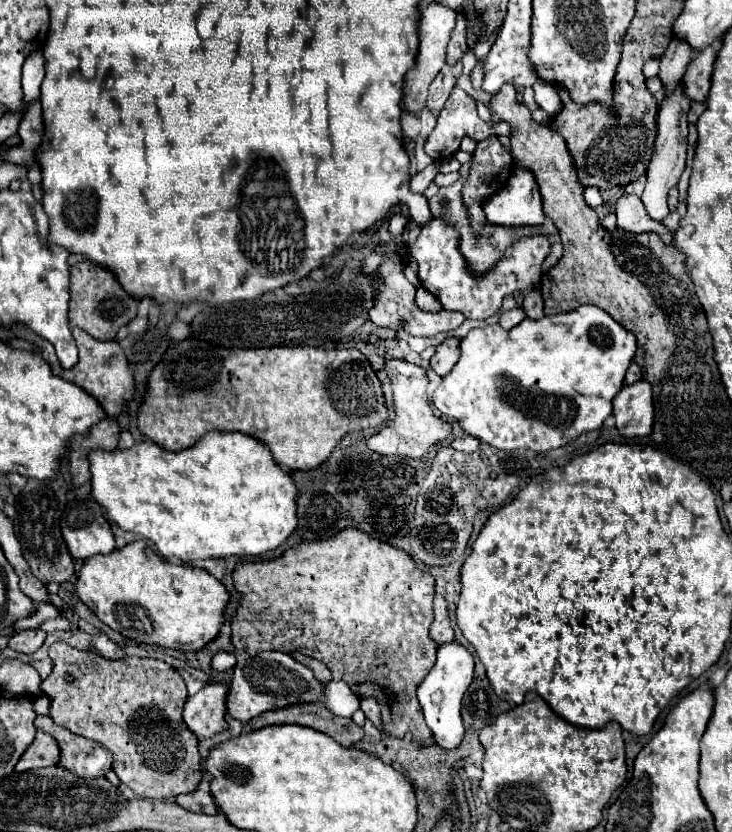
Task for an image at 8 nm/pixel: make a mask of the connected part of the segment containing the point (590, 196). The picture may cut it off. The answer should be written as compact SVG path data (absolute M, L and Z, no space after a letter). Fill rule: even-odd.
M588 187L584 191L585 201L592 208L596 208L603 204L603 199L600 194L600 190L596 187Z

